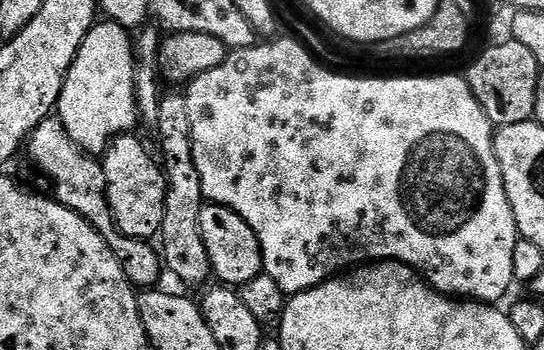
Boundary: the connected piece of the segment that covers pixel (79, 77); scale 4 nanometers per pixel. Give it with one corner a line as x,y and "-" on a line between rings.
111,22
93,24
64,76
58,105
58,118
77,148
89,154
100,154
117,136
135,129
132,127
138,124
138,109
133,71
134,40
129,29

